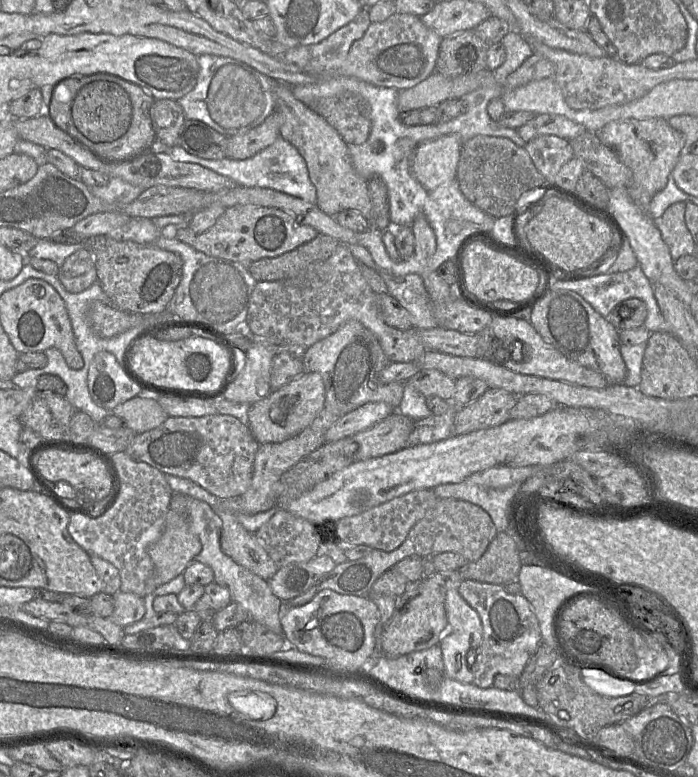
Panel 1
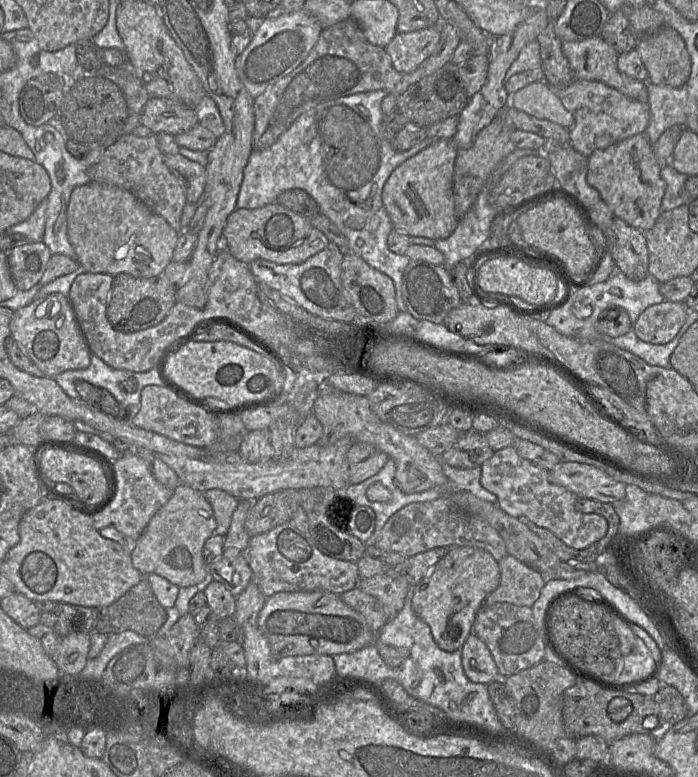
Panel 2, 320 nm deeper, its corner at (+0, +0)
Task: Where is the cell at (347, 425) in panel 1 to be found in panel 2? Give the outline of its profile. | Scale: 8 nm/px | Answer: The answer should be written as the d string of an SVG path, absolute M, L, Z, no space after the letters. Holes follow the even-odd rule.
M148 385L143 388L140 409L132 423L138 428L197 447L208 447L218 437L218 417L187 403L165 386Z

